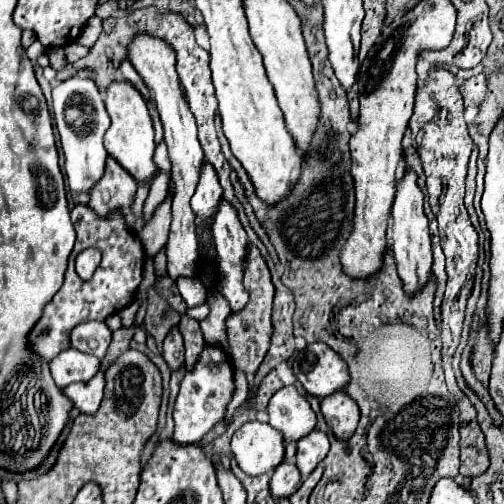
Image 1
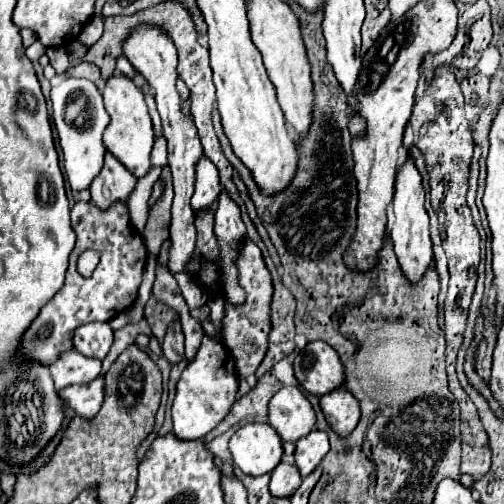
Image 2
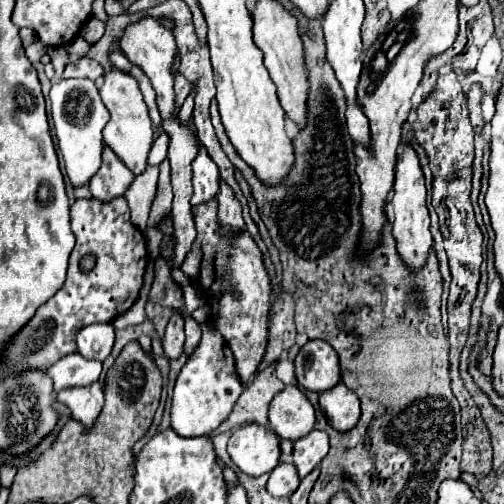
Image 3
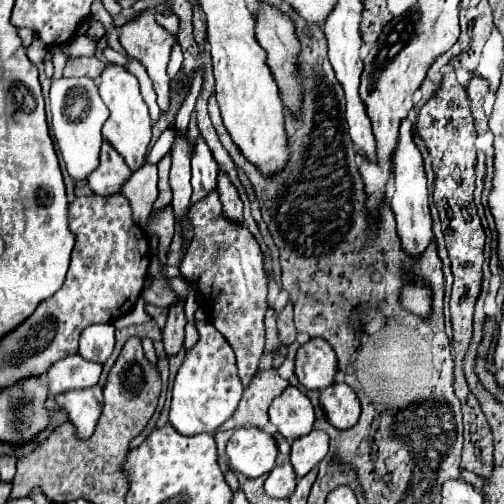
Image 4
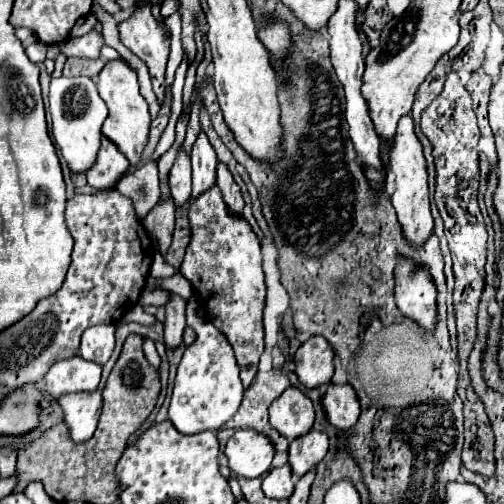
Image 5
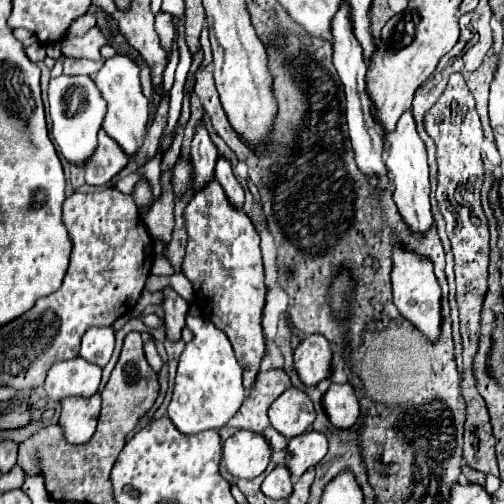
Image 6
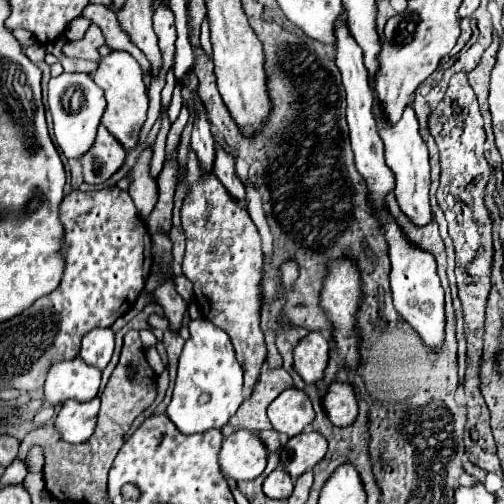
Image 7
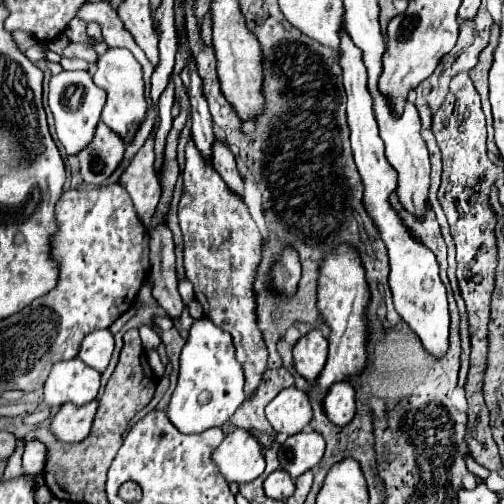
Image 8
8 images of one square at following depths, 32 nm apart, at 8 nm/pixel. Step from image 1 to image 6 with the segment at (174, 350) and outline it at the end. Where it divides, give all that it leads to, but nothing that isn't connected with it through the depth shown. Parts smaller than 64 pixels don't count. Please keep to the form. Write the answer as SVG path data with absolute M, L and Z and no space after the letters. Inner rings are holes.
M170 286L160 290L162 294L162 308L164 308L164 322L166 322L166 336L170 340L178 340L180 332L184 328L184 320L188 314L188 302L180 298Z

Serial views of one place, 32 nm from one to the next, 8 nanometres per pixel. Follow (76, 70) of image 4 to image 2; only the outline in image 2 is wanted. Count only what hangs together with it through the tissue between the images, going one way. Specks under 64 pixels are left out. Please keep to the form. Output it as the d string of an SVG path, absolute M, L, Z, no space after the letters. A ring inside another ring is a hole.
M80 60L80 62L76 62L74 66L70 66L66 72L64 72L64 76L66 78L88 78L88 80L98 80L100 78L100 68L96 66L96 64L92 64L92 62L84 62L84 60Z

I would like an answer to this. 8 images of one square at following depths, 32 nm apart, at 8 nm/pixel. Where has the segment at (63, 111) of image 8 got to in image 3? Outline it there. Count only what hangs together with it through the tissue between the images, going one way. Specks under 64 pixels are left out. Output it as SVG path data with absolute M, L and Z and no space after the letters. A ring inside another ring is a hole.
M62 78L52 84L52 122L58 138L58 148L62 152L66 174L74 186L84 186L100 168L102 154L102 128L108 122L108 110L98 94L98 88L88 78Z

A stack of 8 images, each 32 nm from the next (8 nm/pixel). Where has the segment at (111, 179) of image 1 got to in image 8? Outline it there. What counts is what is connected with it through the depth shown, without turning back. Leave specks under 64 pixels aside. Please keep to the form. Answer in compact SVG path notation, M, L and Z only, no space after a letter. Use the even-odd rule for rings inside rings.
M104 122L96 126L92 144L78 154L80 160L80 176L88 184L102 184L120 164L124 154L124 140L116 136Z

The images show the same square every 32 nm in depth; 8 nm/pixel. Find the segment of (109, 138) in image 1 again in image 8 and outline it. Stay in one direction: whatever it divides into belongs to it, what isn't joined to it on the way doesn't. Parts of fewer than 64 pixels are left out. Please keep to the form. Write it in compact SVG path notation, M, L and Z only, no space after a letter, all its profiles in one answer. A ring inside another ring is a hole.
M108 48L96 62L94 82L106 90L106 106L102 110L102 122L110 126L116 134L122 136L124 142L132 142L138 126L146 114L146 100L144 100L144 80L142 80L142 66L136 62L130 50L124 48Z

